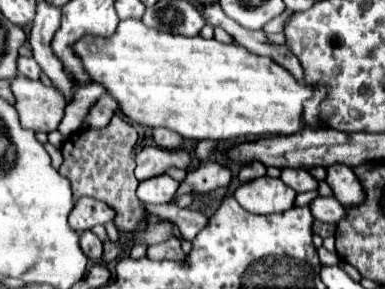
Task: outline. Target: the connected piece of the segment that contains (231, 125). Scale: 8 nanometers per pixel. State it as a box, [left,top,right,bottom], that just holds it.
[73,20,317,142]

